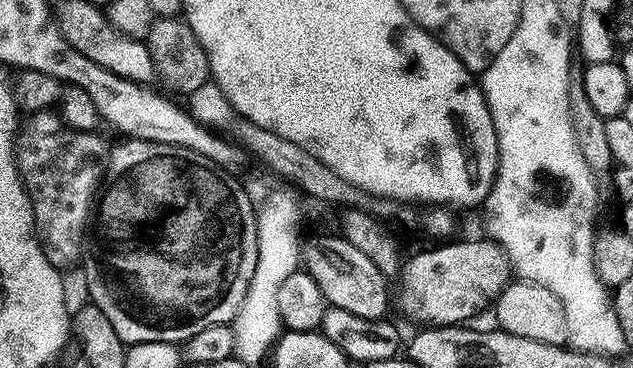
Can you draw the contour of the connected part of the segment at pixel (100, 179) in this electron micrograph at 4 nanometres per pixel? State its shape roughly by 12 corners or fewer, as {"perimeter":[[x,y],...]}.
{"perimeter":[[58,111],[17,133],[43,254],[83,260],[109,164],[102,132]]}

